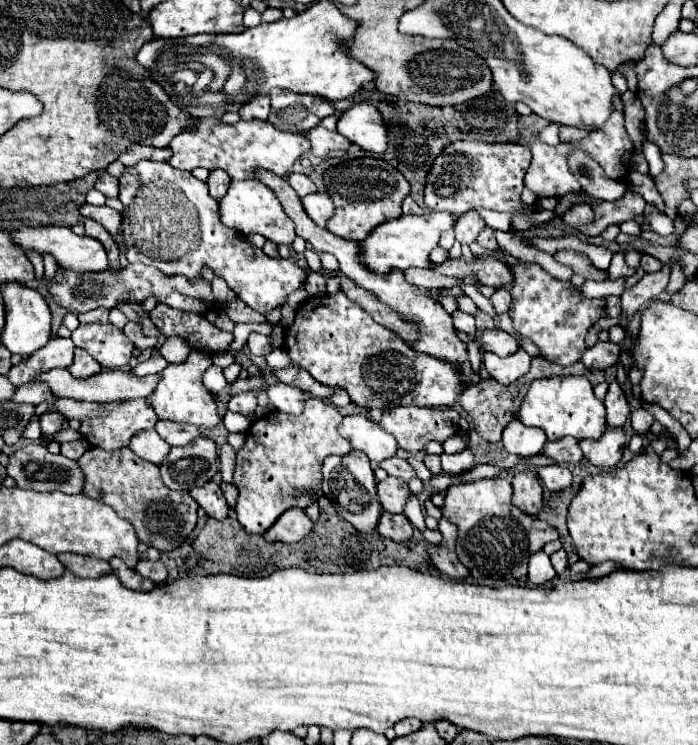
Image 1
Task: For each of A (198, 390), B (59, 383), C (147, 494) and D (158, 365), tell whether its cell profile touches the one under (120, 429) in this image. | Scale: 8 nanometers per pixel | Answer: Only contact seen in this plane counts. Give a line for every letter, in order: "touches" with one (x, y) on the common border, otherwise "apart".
A: touches (152, 408)
B: touches (134, 398)
C: touches (109, 450)
D: apart

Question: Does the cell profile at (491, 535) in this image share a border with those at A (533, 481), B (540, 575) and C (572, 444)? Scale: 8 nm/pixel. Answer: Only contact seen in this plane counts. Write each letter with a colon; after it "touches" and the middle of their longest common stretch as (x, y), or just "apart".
A: touches (515, 504)
B: touches (528, 563)
C: apart

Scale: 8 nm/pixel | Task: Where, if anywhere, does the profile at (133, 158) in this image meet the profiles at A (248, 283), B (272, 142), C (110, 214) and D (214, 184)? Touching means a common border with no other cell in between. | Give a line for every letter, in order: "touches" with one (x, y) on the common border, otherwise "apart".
A: touches (146, 160)
B: touches (171, 153)
C: apart
D: apart

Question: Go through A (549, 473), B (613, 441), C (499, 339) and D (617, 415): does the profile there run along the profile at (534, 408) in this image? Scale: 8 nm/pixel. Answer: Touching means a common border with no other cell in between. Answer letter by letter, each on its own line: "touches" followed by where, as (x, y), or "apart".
A: apart
B: touches (594, 439)
C: apart
D: touches (605, 412)

